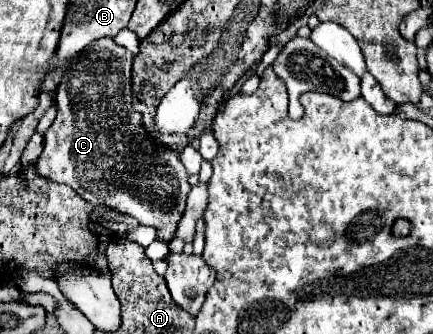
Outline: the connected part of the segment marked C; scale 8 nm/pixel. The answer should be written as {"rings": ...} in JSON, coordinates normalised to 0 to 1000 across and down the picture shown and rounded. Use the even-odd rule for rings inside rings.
{"rings":[[[226,117],[208,153],[217,159],[180,159],[176,171],[166,171],[157,183],[157,201],[148,213],[148,237],[129,272],[129,326],[134,326],[134,344],[120,368],[120,380],[106,392],[102,404],[102,452],[83,488],[83,518],[102,536],[115,536],[125,548],[148,548],[157,560],[166,560],[194,602],[203,602],[208,614],[245,614],[254,626],[263,626],[273,644],[296,644],[296,650],[309,650],[323,674],[346,674],[356,680],[365,698],[360,698],[360,716],[365,722],[379,722],[379,728],[393,728],[402,710],[406,710],[406,686],[411,686],[411,668],[425,644],[425,614],[430,614],[430,584],[439,572],[439,548],[434,548],[434,518],[416,482],[416,464],[406,446],[393,446],[383,434],[374,434],[370,422],[360,422],[356,410],[346,410],[337,398],[337,386],[328,380],[328,344],[305,320],[305,254],[300,254],[300,231],[305,231],[305,165],[273,141],[259,117]]]}

